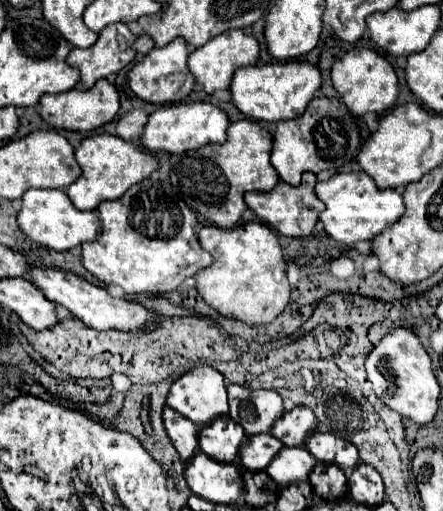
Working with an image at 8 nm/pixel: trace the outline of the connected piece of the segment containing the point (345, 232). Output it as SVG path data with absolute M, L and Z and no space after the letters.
M364 171L336 173L328 181L316 183L316 195L326 205L320 213L320 221L330 237L344 245L356 245L358 241L370 241L388 225L396 223L404 213L404 201L398 189L378 189L372 177Z

